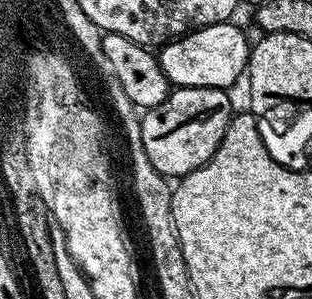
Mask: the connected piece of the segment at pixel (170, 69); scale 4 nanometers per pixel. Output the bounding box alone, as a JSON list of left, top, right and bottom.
[159,21,250,90]

